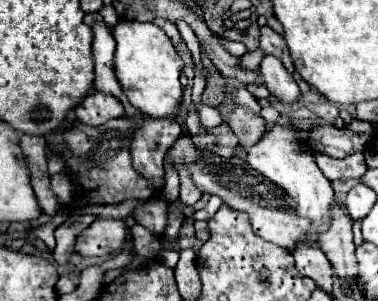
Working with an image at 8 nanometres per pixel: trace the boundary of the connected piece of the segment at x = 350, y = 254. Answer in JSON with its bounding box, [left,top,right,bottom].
[320,202,358,282]

